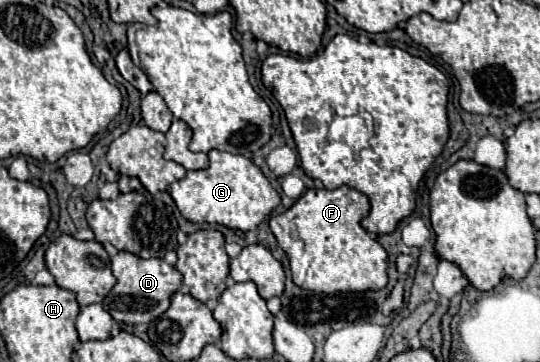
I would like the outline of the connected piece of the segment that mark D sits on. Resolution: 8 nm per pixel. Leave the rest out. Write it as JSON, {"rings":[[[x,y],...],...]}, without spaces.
{"rings":[[[120,251],[112,259],[112,273],[116,277],[114,289],[104,299],[104,309],[122,323],[150,323],[158,319],[170,305],[170,295],[176,293],[182,285],[182,275],[176,267],[168,265],[164,259],[140,259],[132,253]]]}

